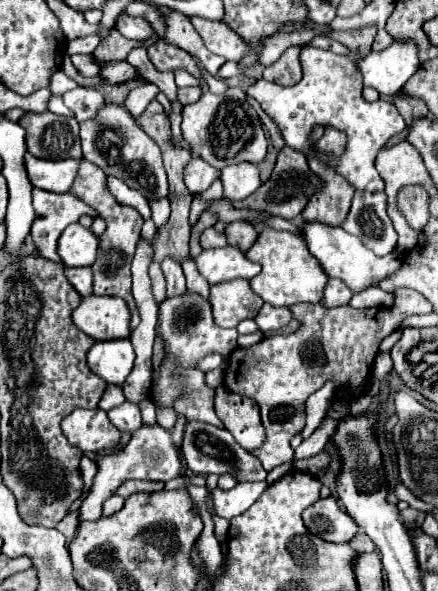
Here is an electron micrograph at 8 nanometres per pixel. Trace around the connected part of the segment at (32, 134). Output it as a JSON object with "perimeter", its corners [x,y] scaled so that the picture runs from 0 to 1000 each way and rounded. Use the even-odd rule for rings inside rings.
{"perimeter":[[[62,190],[43,210],[62,220],[62,254],[84,267],[185,267],[180,206],[116,190]]]}

